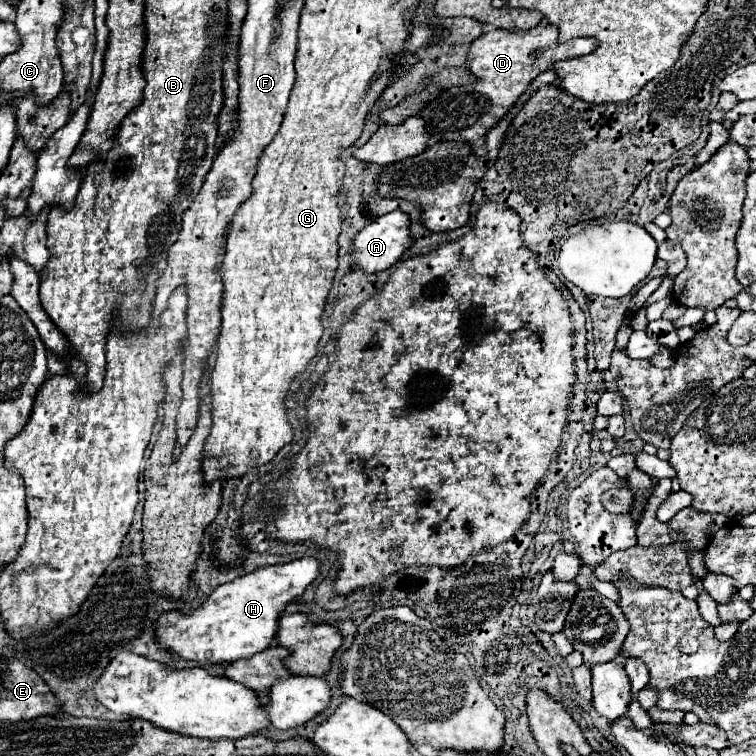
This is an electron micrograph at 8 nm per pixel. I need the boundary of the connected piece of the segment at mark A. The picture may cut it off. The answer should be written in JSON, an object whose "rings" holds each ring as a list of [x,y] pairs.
{"rings":[[[394,210],[386,216],[372,220],[360,234],[356,234],[352,266],[354,270],[364,270],[364,272],[386,270],[402,258],[402,254],[412,246],[412,242],[414,242],[414,236],[410,232],[410,216],[402,210]]]}

